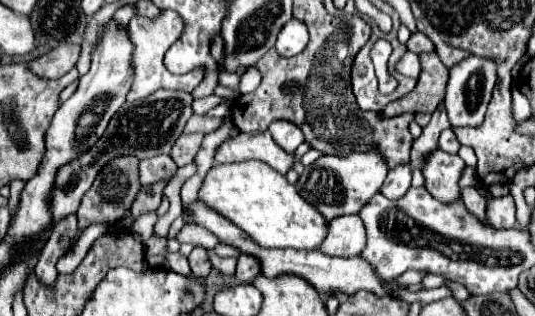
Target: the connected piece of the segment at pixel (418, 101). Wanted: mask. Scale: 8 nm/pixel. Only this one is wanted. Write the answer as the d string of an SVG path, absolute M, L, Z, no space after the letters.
M421 53L421 75L413 91L403 99L389 103L383 109L383 117L395 117L401 113L433 113L445 97L445 85L449 81L449 69L441 63L437 53Z

